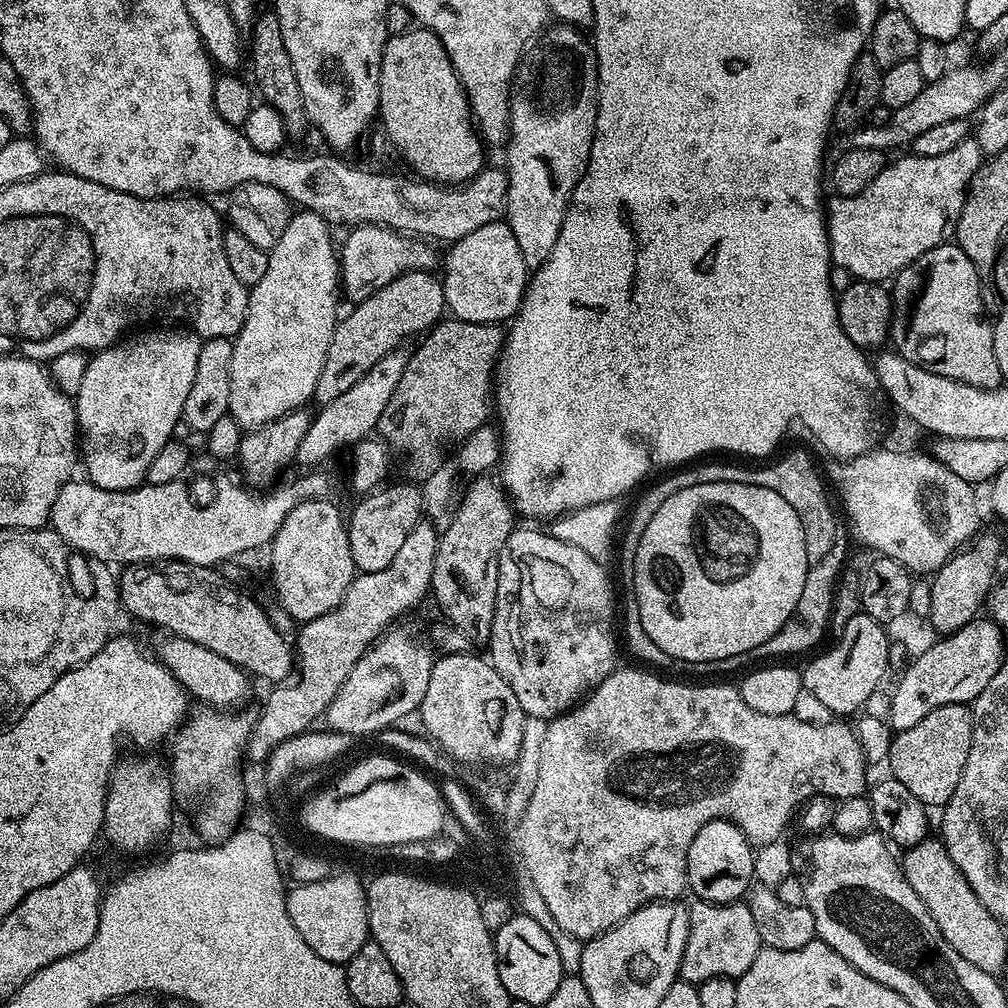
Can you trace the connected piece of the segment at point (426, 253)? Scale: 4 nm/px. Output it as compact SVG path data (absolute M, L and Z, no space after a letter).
M363 224L363 225L357 225L356 227L353 227L349 232L351 232L343 246L341 244L340 246L340 257L339 257L339 267L340 267L340 286L344 295L344 292L347 296L348 299L352 300L351 303L357 304L367 297L370 297L374 291L378 291L380 287L383 287L384 285L388 284L391 282L393 279L397 278L399 274L404 274L406 272L409 272L411 270L427 270L431 271L434 268L434 264L438 262L438 256L436 260L436 254L435 252L431 249L433 248L426 240L422 238L416 238L414 239L413 237L410 237L406 234L395 232L390 228L384 228L380 225L376 224Z

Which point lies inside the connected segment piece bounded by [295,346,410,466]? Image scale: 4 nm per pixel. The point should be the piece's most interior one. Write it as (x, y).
(352, 417)

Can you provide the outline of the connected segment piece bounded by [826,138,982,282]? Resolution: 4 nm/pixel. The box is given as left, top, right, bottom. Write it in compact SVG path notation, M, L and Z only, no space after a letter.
M969 138L958 142L954 150L946 150L946 154L934 154L934 158L905 154L893 164L892 161L885 163L882 174L878 174L878 178L874 178L874 182L870 182L862 194L833 195L832 201L829 199L826 204L828 246L833 265L846 270L856 280L891 281L906 266L910 266L910 262L945 243L955 233L968 193L968 183L981 163L982 153L978 142Z

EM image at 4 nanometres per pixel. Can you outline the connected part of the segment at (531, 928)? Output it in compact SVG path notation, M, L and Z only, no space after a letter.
M514 914L507 924L494 932L494 943L498 978L502 978L502 986L506 986L509 997L530 1002L534 1006L544 1005L565 977L562 958L558 958L558 946L554 946L550 934L546 934L546 930L542 930L534 918Z

